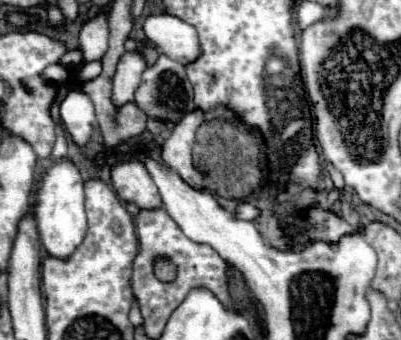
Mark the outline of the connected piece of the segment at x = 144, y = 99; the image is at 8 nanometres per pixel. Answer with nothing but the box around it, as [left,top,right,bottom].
[134,54,194,124]

